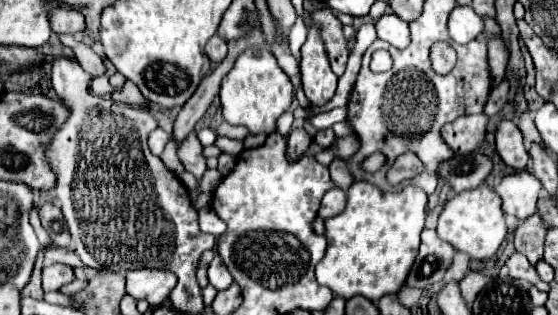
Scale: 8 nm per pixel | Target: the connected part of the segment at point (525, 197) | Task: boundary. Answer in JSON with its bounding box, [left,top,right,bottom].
[494,171,542,219]

